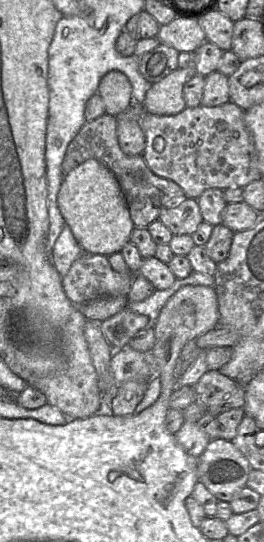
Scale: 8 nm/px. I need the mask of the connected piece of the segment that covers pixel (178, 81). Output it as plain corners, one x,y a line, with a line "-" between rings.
192,53
192,64
188,68
176,69
147,91
143,108
158,116
176,115
186,108
183,88
187,81
197,75
196,54

